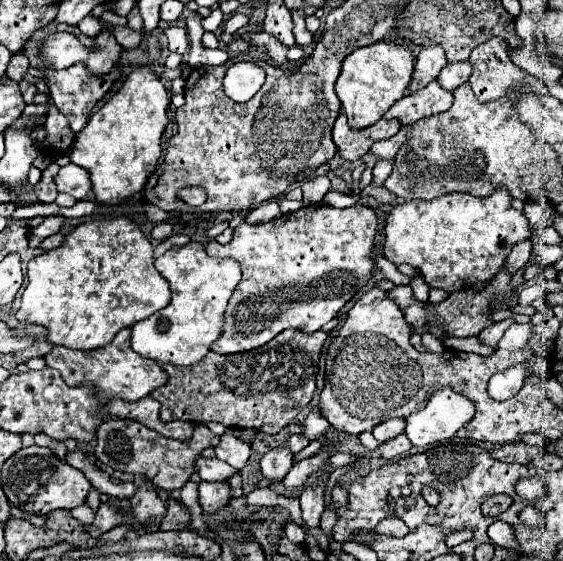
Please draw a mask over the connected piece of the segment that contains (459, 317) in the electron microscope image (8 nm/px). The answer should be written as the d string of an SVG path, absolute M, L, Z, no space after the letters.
M505 265L491 279L491 283L487 283L483 289L471 289L471 287L469 289L461 289L457 293L451 293L439 305L417 301L409 285L399 285L399 287L393 287L389 291L389 299L399 305L399 309L405 315L405 321L413 327L413 331L421 333L423 323L425 321L429 321L429 323L433 321L435 331L437 333L441 331L443 335L449 335L449 337L477 337L485 327L495 323L491 319L491 315L495 311L499 311L499 309L513 309L513 305L515 305L515 303L511 303L513 295L515 295L515 289L511 287L511 273L509 273L509 269Z

